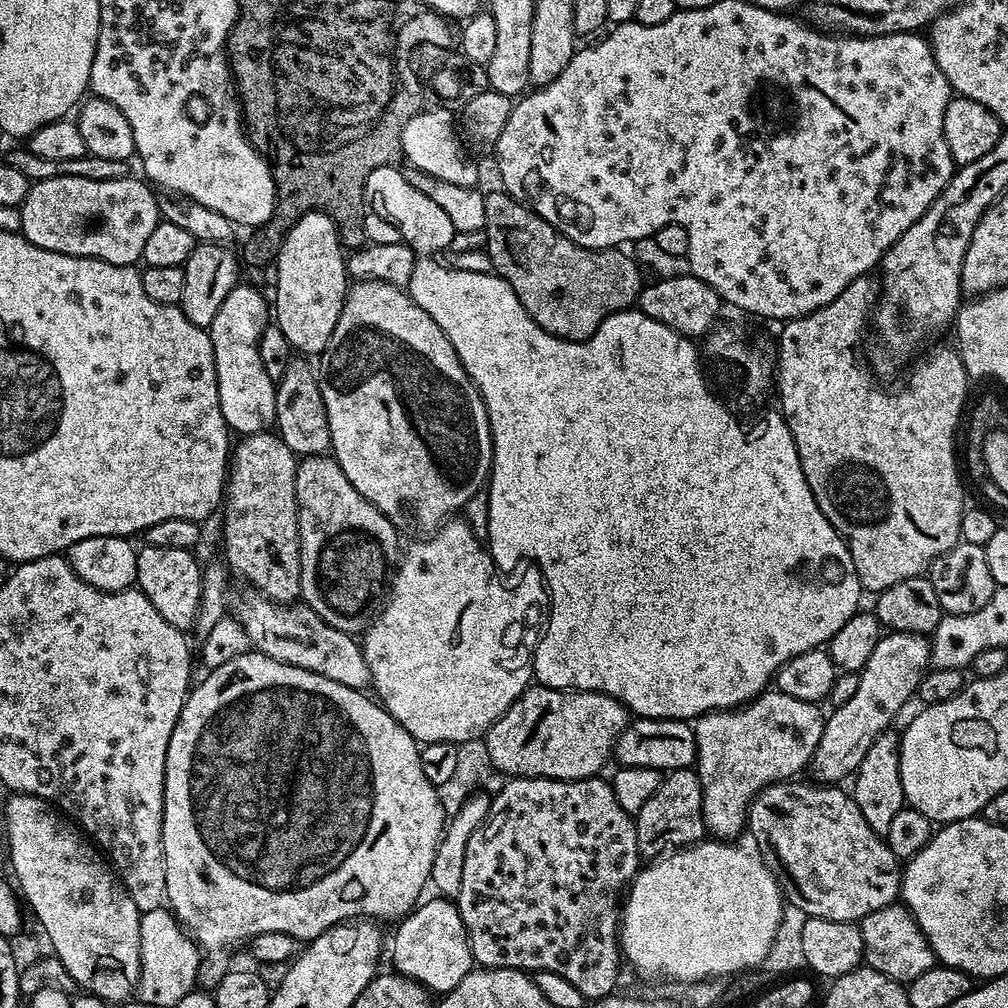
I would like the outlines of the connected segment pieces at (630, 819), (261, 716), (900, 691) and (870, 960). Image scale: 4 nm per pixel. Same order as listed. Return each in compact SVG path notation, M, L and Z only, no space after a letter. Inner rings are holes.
M533 776L512 778L507 783L508 785L500 793L492 796L488 817L482 822L482 826L478 826L478 830L474 830L470 842L466 842L462 890L458 890L454 898L456 908L462 914L462 922L468 931L472 959L481 968L518 968L529 974L550 970L554 974L562 974L562 978L566 978L566 982L571 982L588 1002L600 1000L603 996L611 996L617 991L616 979L620 976L620 964L622 968L620 950L622 897L642 864L633 813L622 810L622 806L618 806L618 798L614 798L611 783L604 778L545 780L543 776Z
M255 650L211 669L207 675L197 688L195 685L189 691L182 714L174 726L174 734L170 734L162 814L166 904L187 935L206 953L206 970L208 968L213 976L229 971L228 949L239 944L247 945L258 934L281 932L290 934L298 942L307 942L327 928L357 918L371 918L377 922L403 920L425 895L424 887L429 887L434 850L446 827L446 812L444 816L444 804L436 793L439 792L437 785L428 781L422 771L418 741L384 709L383 704L361 689L342 686L342 682L278 662Z
M893 632L881 635L870 662L859 672L858 690L850 702L835 705L827 713L822 738L812 755L811 779L825 786L836 786L843 776L851 777L856 767L866 758L866 750L874 743L878 734L893 727L892 719L908 704L908 699L917 695L917 689L929 671L932 646L927 635L919 636L909 632Z
M897 902L882 910L874 910L874 914L866 914L858 927L864 947L863 963L867 967L899 980L905 986L918 978L918 974L926 974L926 970L937 967L938 961L930 942L926 942L918 922L903 903Z

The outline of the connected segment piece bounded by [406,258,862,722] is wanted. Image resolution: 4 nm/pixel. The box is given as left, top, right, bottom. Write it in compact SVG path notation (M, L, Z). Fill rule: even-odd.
M436 258L417 259L415 266L413 266L413 273L410 274L406 291L415 304L422 306L422 310L426 310L426 314L430 314L430 318L434 318L434 322L438 322L442 334L446 334L446 338L450 338L450 346L454 346L466 374L476 383L476 389L484 399L488 425L492 431L492 470L486 485L489 494L489 534L486 539L486 547L488 553L492 555L493 565L497 569L512 568L519 560L528 559L533 560L536 563L533 565L544 575L550 611L547 613L546 627L543 629L540 641L536 643L536 655L532 658L535 679L543 687L578 692L605 692L618 702L622 702L633 717L645 716L646 718L666 718L667 720L692 722L697 716L705 716L707 712L731 710L747 704L749 700L756 699L773 683L777 670L786 661L798 654L806 654L806 650L824 648L828 641L834 638L834 634L838 634L838 630L842 630L842 626L846 626L846 622L850 622L850 618L861 607L860 579L854 570L854 562L850 558L850 550L846 546L846 542L840 537L838 530L834 530L834 526L826 518L826 514L822 514L822 510L806 482L806 474L802 474L802 466L792 432L779 411L772 411L769 425L747 432L734 417L724 415L721 409L714 406L712 396L708 395L706 391L697 345L692 345L695 343L689 337L680 336L674 330L670 330L670 326L666 326L662 322L654 322L654 318L650 318L644 312L639 310L615 312L602 322L602 326L598 326L598 330L589 340L563 340L542 330L542 326L538 326L538 322L534 322L534 318L530 318L530 314L526 314L526 306L522 306L522 302L518 302L514 290L500 276L492 272L474 273L470 270L456 269L447 263L444 263L445 265L439 264L440 262Z

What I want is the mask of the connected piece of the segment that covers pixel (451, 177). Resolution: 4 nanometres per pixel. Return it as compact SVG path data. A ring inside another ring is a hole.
M436 106L434 110L428 108L415 115L403 127L402 146L403 157L408 160L407 163L420 172L428 173L440 181L451 182L456 186L472 188L479 185L480 172L464 150L465 145L458 129L456 116L451 109Z

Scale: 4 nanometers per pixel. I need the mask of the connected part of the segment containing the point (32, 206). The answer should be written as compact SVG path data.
M55 176L35 181L29 187L26 198L18 209L19 231L27 240L34 242L34 246L42 250L54 250L67 256L85 256L111 264L135 265L143 257L146 238L150 238L150 233L154 231L154 226L160 223L162 217L158 196L155 196L157 193L143 179L140 179L141 181L132 179L91 180L73 176Z

